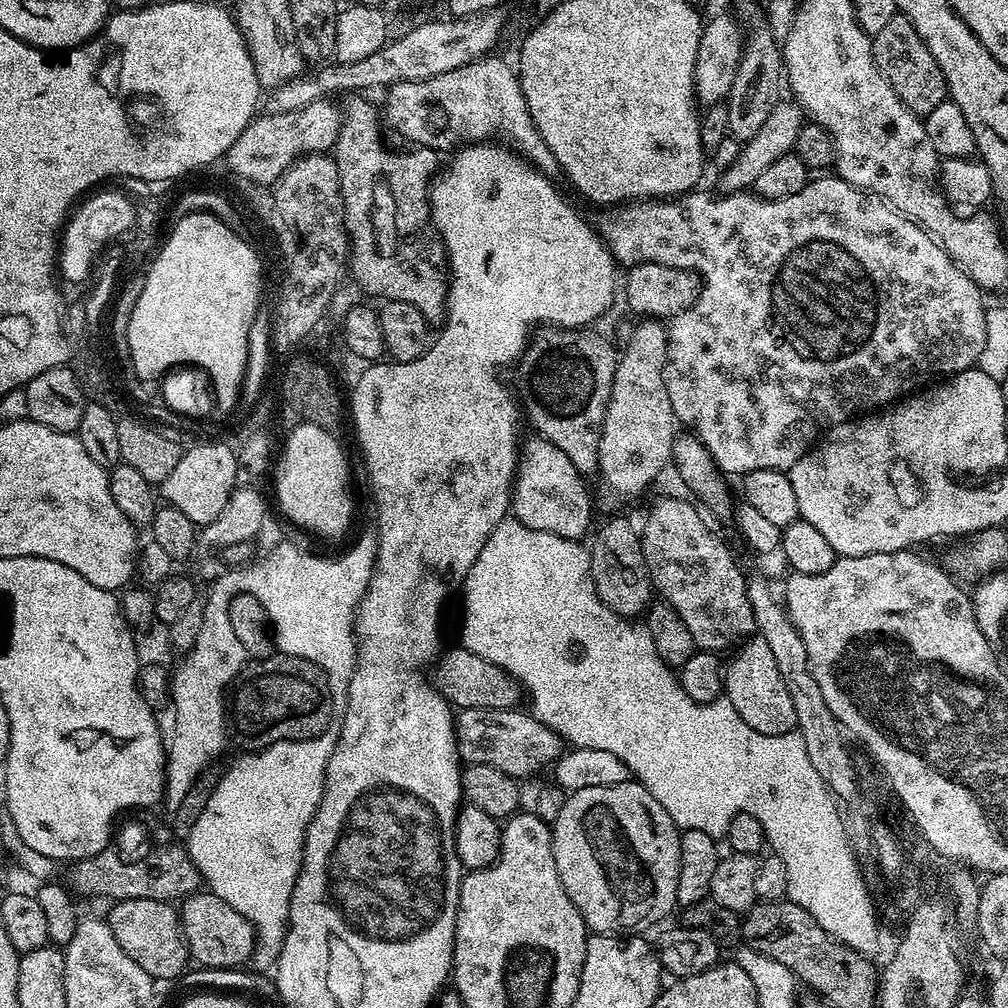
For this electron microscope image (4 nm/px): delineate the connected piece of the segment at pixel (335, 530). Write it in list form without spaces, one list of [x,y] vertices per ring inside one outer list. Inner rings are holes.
[[[303,422],[297,425],[284,440],[284,449],[280,452],[280,465],[276,468],[276,500],[280,503],[280,512],[289,520],[289,525],[313,537],[340,536],[352,524],[352,488],[348,485],[348,460],[344,457],[344,448],[336,441],[337,437],[322,430],[322,426]]]

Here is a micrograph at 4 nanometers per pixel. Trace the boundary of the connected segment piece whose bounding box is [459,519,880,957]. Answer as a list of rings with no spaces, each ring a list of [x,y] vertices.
[[[515,519],[500,524],[490,534],[486,546],[482,546],[482,554],[478,554],[474,566],[470,566],[468,577],[464,579],[462,585],[464,617],[460,620],[459,643],[466,650],[478,654],[478,658],[486,658],[486,662],[494,662],[494,666],[508,672],[526,693],[527,699],[528,696],[532,699],[531,715],[542,721],[550,730],[557,732],[561,741],[578,748],[607,750],[609,754],[614,754],[619,758],[628,767],[629,773],[643,784],[646,790],[650,790],[654,798],[658,798],[658,802],[666,810],[666,814],[670,814],[677,828],[681,830],[693,828],[702,830],[702,834],[724,838],[727,837],[730,822],[739,812],[754,814],[754,818],[762,822],[767,847],[778,858],[782,858],[782,862],[786,862],[787,899],[809,912],[814,922],[822,926],[822,930],[826,930],[826,934],[832,939],[840,941],[847,948],[853,948],[866,957],[871,957],[872,951],[880,944],[880,928],[876,925],[876,908],[872,905],[868,884],[860,873],[860,864],[856,861],[857,853],[846,838],[846,830],[842,830],[842,818],[838,818],[834,798],[826,790],[826,782],[822,782],[822,777],[816,773],[809,756],[806,755],[806,742],[802,742],[799,732],[795,730],[777,736],[758,734],[758,730],[742,722],[742,714],[738,714],[738,710],[734,710],[734,706],[726,698],[709,704],[694,702],[690,694],[682,690],[679,675],[669,668],[668,663],[658,654],[658,650],[654,650],[654,638],[650,638],[647,627],[643,623],[633,622],[631,619],[619,616],[616,612],[611,612],[600,601],[592,581],[591,557],[591,551],[581,541],[558,538],[558,534],[546,534],[546,530],[530,530],[530,526],[522,526],[522,522]]]

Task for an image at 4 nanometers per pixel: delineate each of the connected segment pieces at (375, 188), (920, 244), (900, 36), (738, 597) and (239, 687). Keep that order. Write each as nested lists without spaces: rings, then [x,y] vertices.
[[[360,94],[347,98],[349,100],[342,104],[342,123],[336,138],[334,159],[338,166],[344,228],[351,241],[357,289],[363,290],[369,297],[384,296],[385,301],[410,302],[410,306],[418,306],[418,310],[422,310],[429,322],[443,321],[448,302],[448,254],[432,222],[432,205],[428,203],[430,185],[438,172],[437,149],[417,147],[412,150],[416,152],[387,152],[380,141],[382,120],[377,105],[375,108]]]
[[[839,175],[821,176],[824,176],[821,180],[809,179],[807,186],[798,190],[798,194],[790,194],[790,198],[764,200],[755,194],[707,196],[701,190],[693,190],[675,198],[625,202],[601,211],[604,213],[598,223],[600,238],[612,252],[617,265],[665,264],[700,275],[702,283],[694,306],[671,317],[667,325],[666,394],[670,394],[670,406],[677,421],[683,427],[685,424],[688,427],[685,429],[704,443],[720,471],[729,477],[743,478],[747,472],[754,470],[787,472],[834,426],[845,424],[861,414],[887,408],[889,404],[921,391],[937,378],[947,378],[967,368],[977,367],[982,346],[986,346],[985,293],[954,263],[943,246],[925,228],[903,216],[887,200],[865,192],[863,188],[855,188],[840,179]]]
[[[897,14],[890,18],[890,22],[872,36],[872,53],[874,62],[880,67],[880,71],[884,73],[900,101],[916,116],[921,118],[928,116],[930,110],[934,110],[934,106],[949,99],[946,78],[942,70],[938,70],[934,54],[930,54],[918,30],[914,30],[912,23],[904,16]]]
[[[668,496],[665,500],[658,501],[649,510],[644,528],[642,524],[640,545],[655,595],[672,607],[678,618],[682,618],[682,622],[686,622],[686,630],[690,630],[697,649],[720,654],[723,653],[723,648],[728,648],[731,644],[739,645],[756,632],[754,610],[748,597],[746,572],[736,565],[731,550],[708,529],[707,522],[700,517],[701,509],[691,499],[688,500]]]
[[[273,654],[257,664],[246,663],[231,683],[227,701],[227,715],[240,735],[241,749],[269,748],[279,740],[309,740],[329,731],[332,688],[322,669],[306,658]]]

